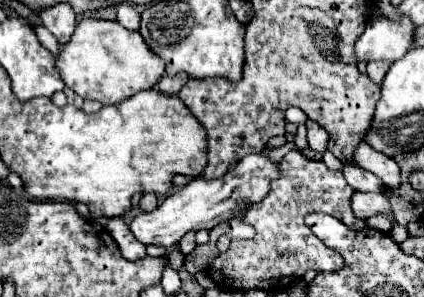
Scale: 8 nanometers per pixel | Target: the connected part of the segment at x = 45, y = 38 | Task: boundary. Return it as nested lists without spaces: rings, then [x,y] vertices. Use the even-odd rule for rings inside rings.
[[[35,26],[35,32],[37,32],[37,36],[39,36],[39,42],[41,42],[53,56],[57,56],[57,52],[61,52],[61,46],[59,46],[59,42],[55,40],[55,36],[53,36],[51,32],[47,32],[43,26]]]

